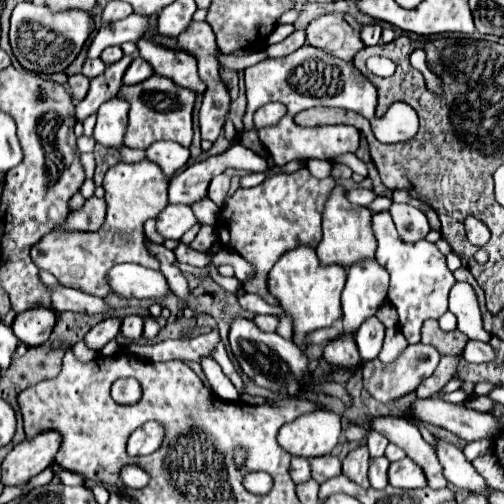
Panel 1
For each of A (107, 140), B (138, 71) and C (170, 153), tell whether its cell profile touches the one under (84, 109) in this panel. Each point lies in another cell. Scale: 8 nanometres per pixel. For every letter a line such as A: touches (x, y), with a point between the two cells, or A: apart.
A: touches (103, 103)
B: touches (126, 69)
C: apart

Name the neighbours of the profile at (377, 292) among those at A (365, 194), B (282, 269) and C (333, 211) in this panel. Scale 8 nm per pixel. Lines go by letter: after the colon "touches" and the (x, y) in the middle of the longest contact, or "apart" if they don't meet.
A: apart
B: touches (341, 293)
C: touches (361, 262)

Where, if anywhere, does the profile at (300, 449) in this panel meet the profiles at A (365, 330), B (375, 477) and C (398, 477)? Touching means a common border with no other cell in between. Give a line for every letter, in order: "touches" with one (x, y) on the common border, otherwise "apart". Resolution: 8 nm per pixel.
A: apart
B: apart
C: apart

